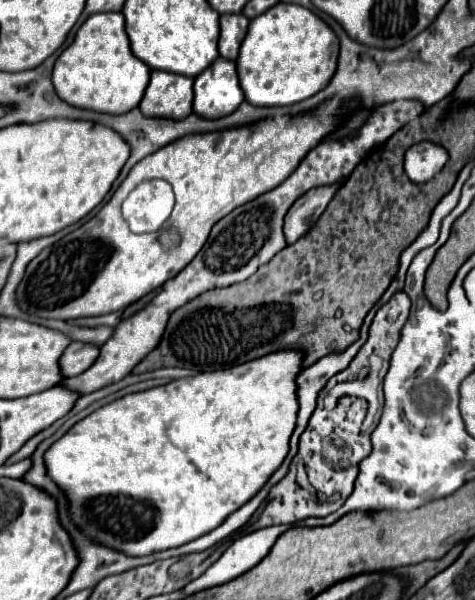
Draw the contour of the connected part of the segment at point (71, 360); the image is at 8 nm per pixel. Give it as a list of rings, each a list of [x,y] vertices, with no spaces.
[[[71,342],[65,352],[61,354],[61,360],[59,360],[59,368],[61,368],[61,374],[65,378],[69,376],[79,376],[81,372],[85,372],[93,360],[97,358],[97,352],[99,348],[93,346],[93,344],[85,344],[85,342]]]

